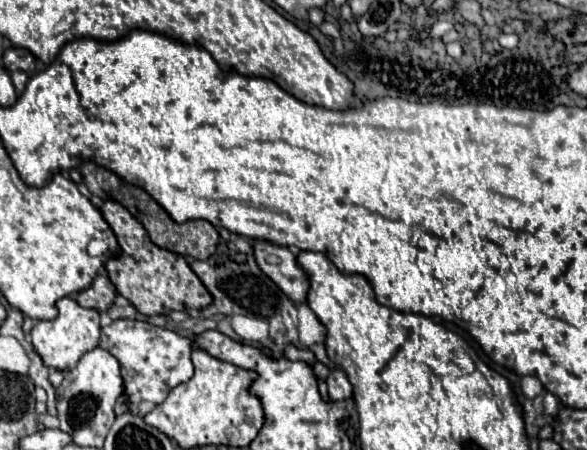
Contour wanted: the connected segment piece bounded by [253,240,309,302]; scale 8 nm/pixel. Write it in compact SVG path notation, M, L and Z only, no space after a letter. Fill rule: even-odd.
M255 240L253 252L263 274L267 274L291 300L305 302L309 280L297 266L293 250L267 240Z

